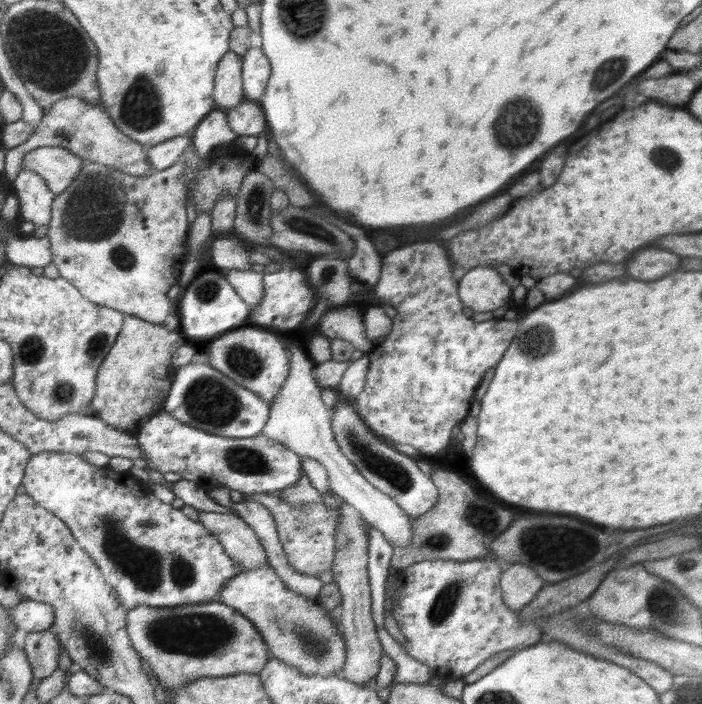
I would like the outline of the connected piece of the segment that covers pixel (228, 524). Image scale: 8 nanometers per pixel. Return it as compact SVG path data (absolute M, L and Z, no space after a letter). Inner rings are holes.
M200 511L202 523L224 545L224 551L240 563L240 572L268 563L268 556L254 530L234 514Z

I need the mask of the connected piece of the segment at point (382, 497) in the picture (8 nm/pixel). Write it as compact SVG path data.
M286 333L283 335L283 342L287 352L291 353L290 372L280 388L280 395L275 404L269 408L269 417L261 434L280 441L302 458L318 460L328 472L330 489L346 503L352 505L361 514L366 525L371 524L376 530L382 532L391 546L398 546L398 548L410 546L412 523L408 515L393 498L374 488L374 485L354 467L354 464L351 464L346 455L342 455L332 431L331 411L321 400L321 387L316 382L314 371L316 364L308 355L306 347L301 344L300 338L294 338Z

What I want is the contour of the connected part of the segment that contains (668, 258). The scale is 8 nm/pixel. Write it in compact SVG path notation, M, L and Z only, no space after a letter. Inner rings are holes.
M656 248L640 250L636 256L632 256L632 260L626 262L630 278L636 280L658 280L679 269L680 256Z

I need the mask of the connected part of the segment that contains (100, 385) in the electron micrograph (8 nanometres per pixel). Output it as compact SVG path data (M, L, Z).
M124 315L120 335L96 376L96 395L88 408L88 416L98 417L116 429L136 435L150 418L162 413L175 376L171 356L178 350L180 334L179 329L168 330L164 323Z

